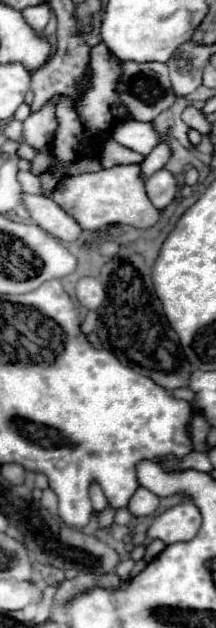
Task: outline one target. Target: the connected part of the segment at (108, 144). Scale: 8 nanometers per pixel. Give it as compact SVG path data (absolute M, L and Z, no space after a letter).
M105 140L103 142L103 150L101 150L101 164L105 168L111 168L111 166L119 166L119 164L133 164L133 162L141 162L143 156L117 144L115 140Z

